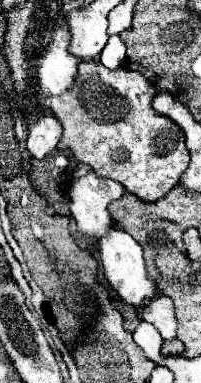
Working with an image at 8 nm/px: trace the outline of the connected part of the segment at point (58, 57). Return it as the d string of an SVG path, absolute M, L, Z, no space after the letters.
M61 20L57 30L53 32L53 40L47 52L37 60L37 66L33 70L37 76L37 86L45 92L47 98L65 92L75 80L77 64L81 60L67 52L67 44L69 44L69 28L67 22Z

